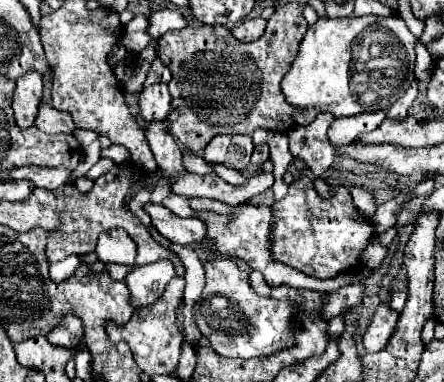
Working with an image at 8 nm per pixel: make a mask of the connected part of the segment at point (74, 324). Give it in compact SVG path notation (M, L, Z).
M63 317L61 323L47 335L47 341L55 347L67 347L71 351L77 351L85 341L83 323L77 317Z

